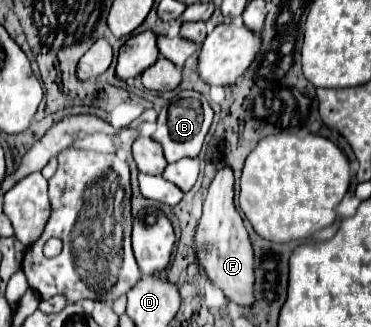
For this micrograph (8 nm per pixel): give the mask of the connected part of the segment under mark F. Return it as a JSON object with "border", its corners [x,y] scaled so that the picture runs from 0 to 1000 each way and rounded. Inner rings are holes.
{"border":[[[617,511],[585,523],[574,560],[558,578],[547,657],[526,713],[531,786],[563,847],[585,865],[585,878],[639,933],[682,927],[682,761],[671,743],[671,719],[660,706],[655,670],[628,621],[628,529]],[[542,761],[542,774],[536,774]]]}

